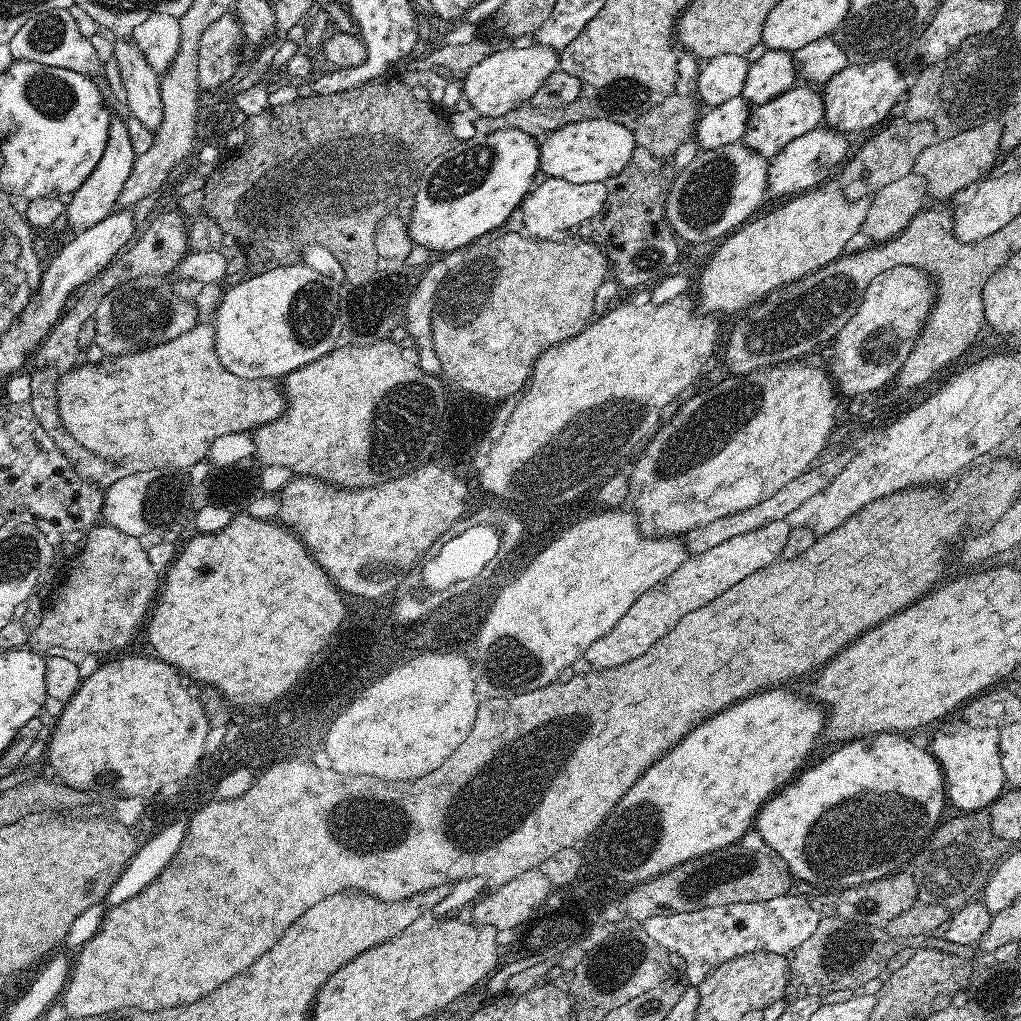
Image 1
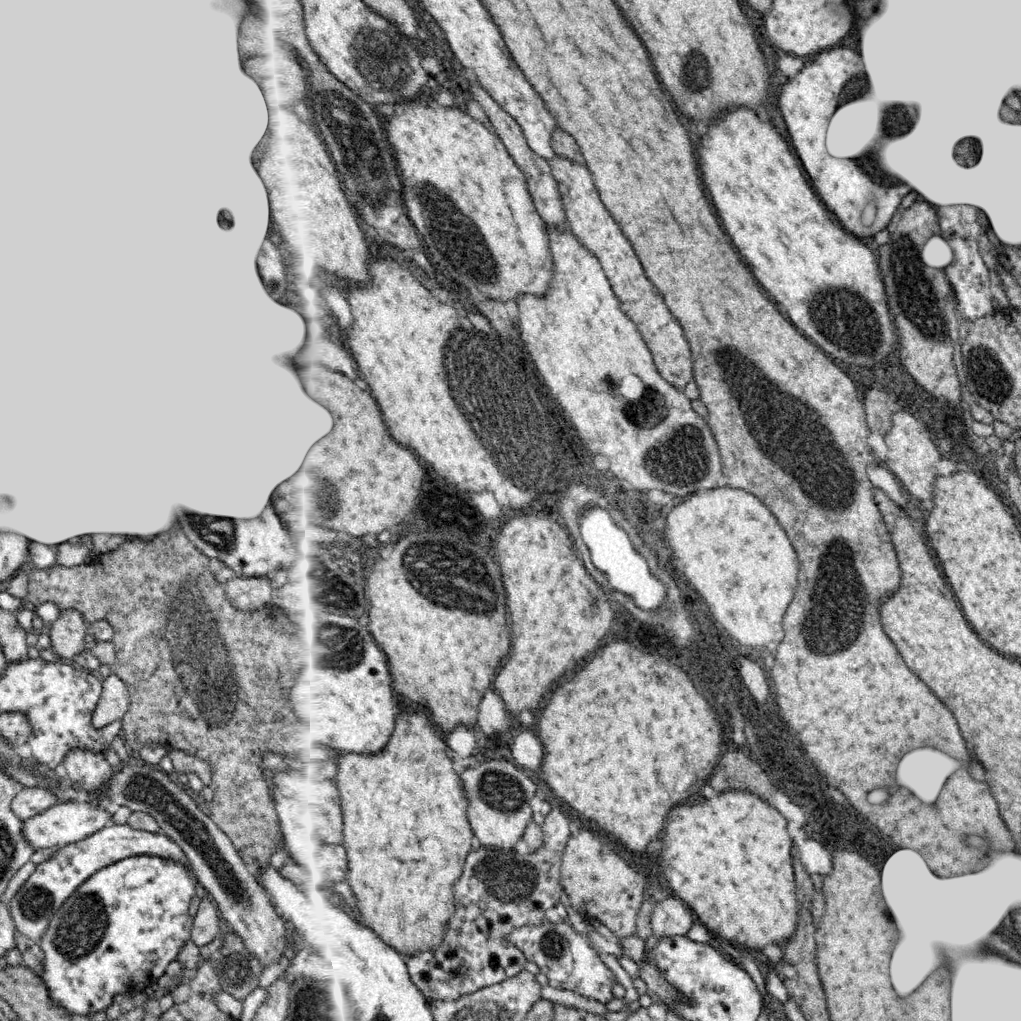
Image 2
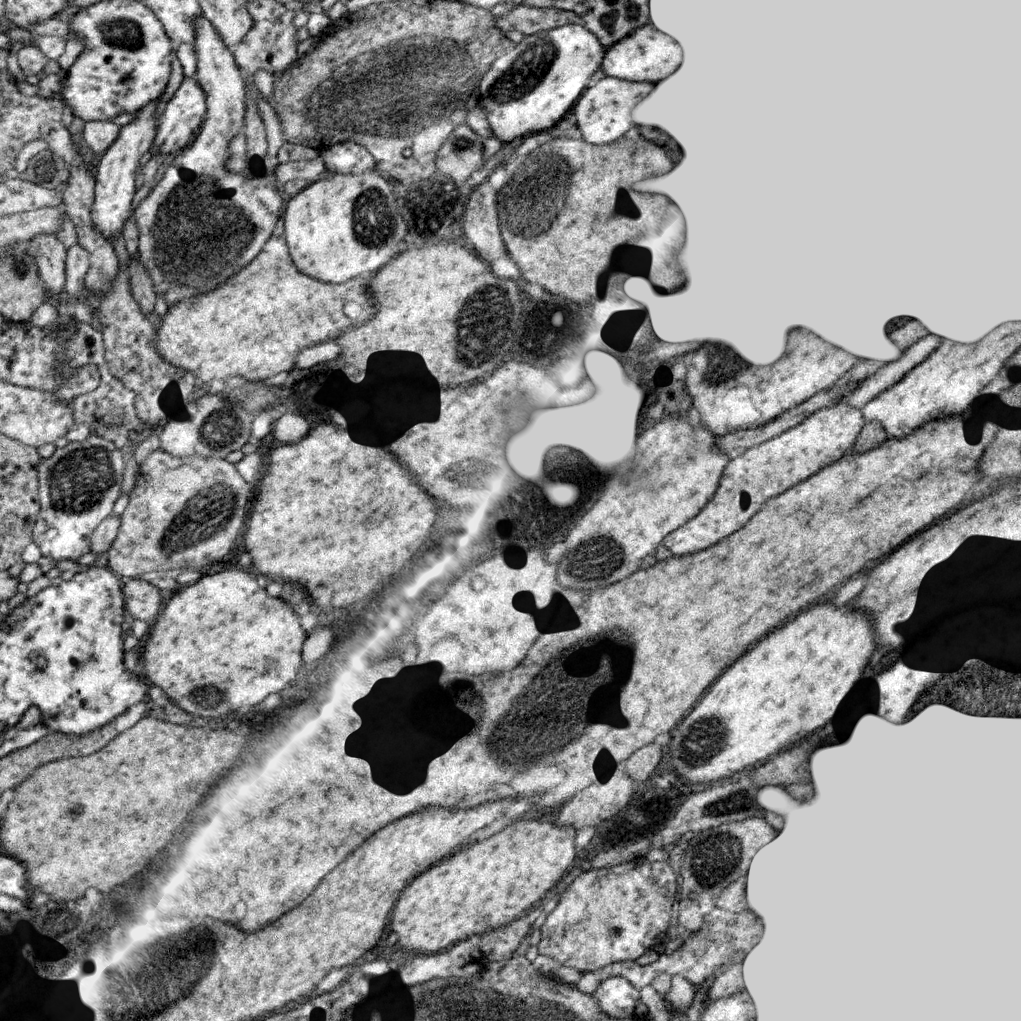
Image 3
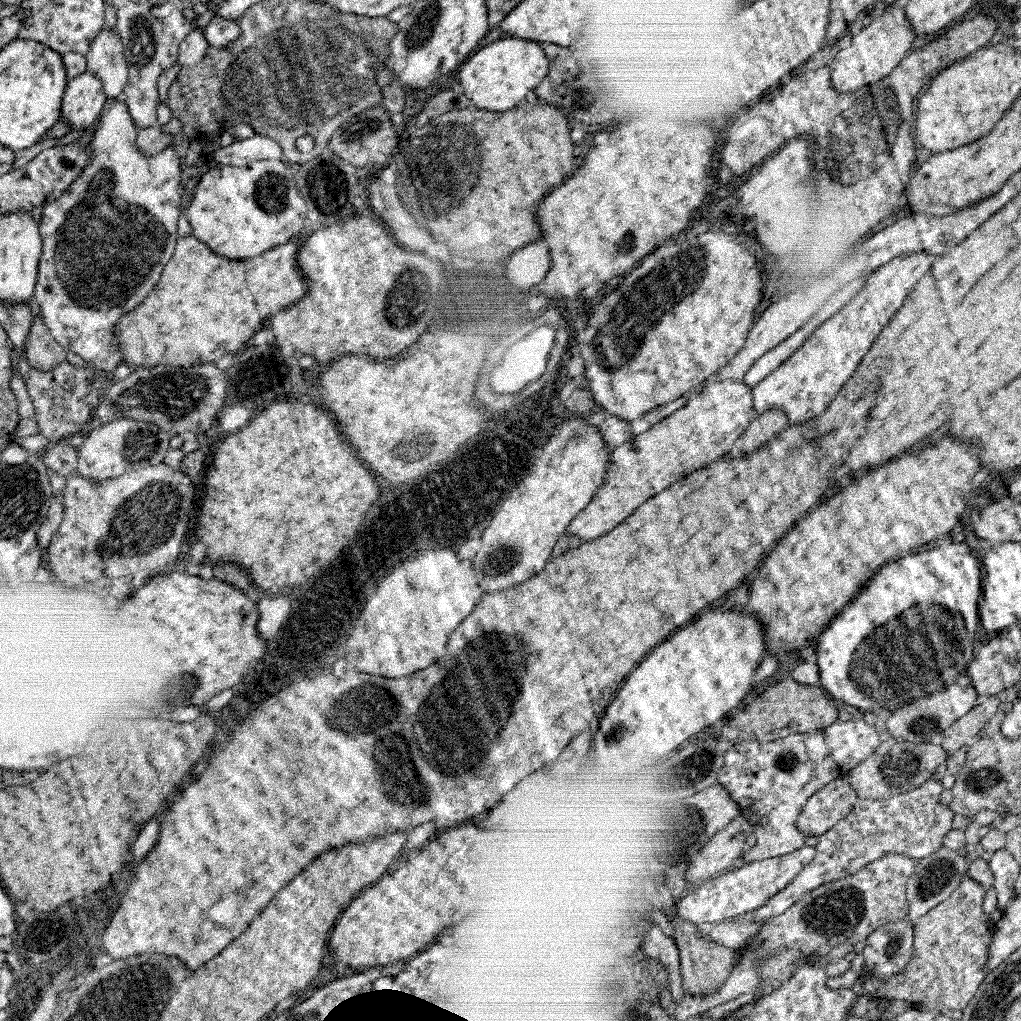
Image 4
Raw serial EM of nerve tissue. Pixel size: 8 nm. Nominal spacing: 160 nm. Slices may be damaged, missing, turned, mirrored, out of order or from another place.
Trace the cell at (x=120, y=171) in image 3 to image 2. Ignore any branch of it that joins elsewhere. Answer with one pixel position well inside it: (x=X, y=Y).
(x=32, y=906)

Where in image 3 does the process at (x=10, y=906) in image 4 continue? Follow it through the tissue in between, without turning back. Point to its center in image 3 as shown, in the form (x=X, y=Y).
(x=7, y=874)

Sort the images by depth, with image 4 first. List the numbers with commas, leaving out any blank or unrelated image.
4, 3, 1, 2

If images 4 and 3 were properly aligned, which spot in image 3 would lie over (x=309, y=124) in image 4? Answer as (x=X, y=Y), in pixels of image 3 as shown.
(x=418, y=140)

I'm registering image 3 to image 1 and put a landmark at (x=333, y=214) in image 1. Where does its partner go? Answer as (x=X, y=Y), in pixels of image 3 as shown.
(x=389, y=122)

